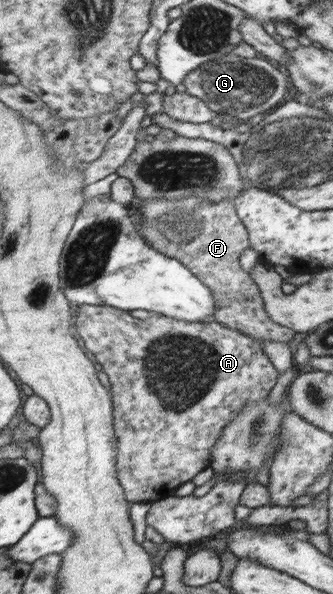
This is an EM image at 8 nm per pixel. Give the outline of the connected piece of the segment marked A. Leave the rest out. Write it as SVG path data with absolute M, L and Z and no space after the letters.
M79 305L76 307L78 316L76 318L76 326L74 331L81 336L83 347L92 355L93 359L103 364L105 372L109 374L113 384L121 384L121 386L113 386L113 400L115 400L115 432L119 436L118 450L118 474L121 483L124 485L126 497L131 503L134 502L154 502L165 500L167 497L175 496L176 488L183 488L183 484L192 481L202 470L209 468L212 462L212 450L218 440L222 438L223 431L236 418L243 409L251 403L257 403L263 399L267 399L271 388L277 384L280 372L270 361L269 355L256 339L249 337L245 333L241 333L236 329L223 326L217 322L209 323L189 323L182 320L175 320L165 315L155 315L148 319L141 320L133 318L129 311L123 311L114 307L97 307L95 305Z

